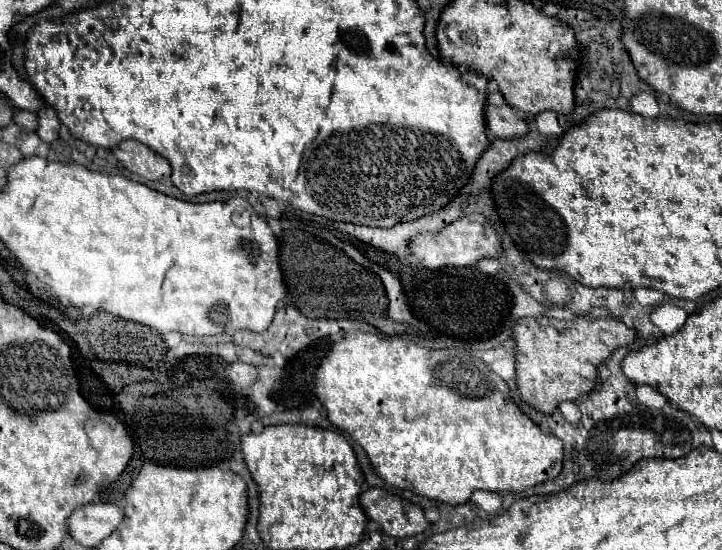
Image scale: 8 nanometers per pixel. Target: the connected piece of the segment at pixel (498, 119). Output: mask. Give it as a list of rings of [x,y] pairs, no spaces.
[[[495,86],[489,92],[485,114],[487,114],[489,134],[493,138],[519,138],[529,134],[527,118],[523,114],[519,116],[517,110],[505,102],[505,96]]]

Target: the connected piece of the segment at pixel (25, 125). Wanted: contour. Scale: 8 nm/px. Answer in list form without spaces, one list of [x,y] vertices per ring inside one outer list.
[[[19,110],[15,114],[15,124],[19,124],[27,132],[35,132],[37,130],[37,114],[27,112],[27,110]]]

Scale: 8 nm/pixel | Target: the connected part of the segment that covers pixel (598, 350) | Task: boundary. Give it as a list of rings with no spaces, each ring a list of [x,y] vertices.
[[[547,316],[525,318],[515,328],[517,382],[523,402],[543,414],[553,414],[565,400],[587,398],[599,386],[599,366],[621,346],[637,340],[637,330],[617,318],[555,320]]]

